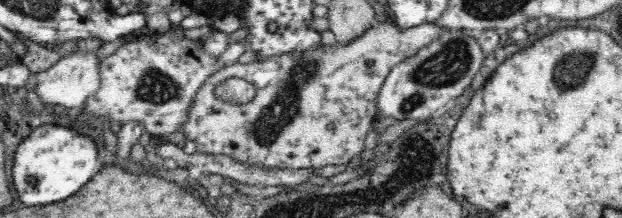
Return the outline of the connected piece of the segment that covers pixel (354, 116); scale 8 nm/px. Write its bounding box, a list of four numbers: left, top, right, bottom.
[179,19,444,168]

